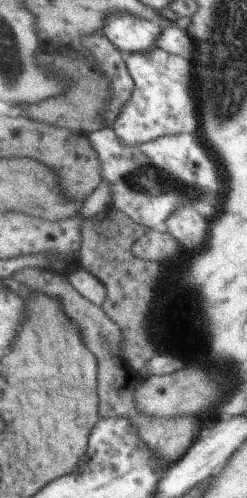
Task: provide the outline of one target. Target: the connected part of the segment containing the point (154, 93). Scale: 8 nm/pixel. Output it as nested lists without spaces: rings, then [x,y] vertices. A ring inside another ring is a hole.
[[[154,48],[145,54],[122,54],[126,60],[126,66],[130,70],[135,83],[135,90],[131,99],[127,101],[125,109],[118,115],[117,121],[111,123],[113,131],[119,140],[127,146],[138,146],[164,135],[189,134],[199,127],[197,121],[197,103],[191,89],[191,62],[183,56],[171,54],[161,48]]]

